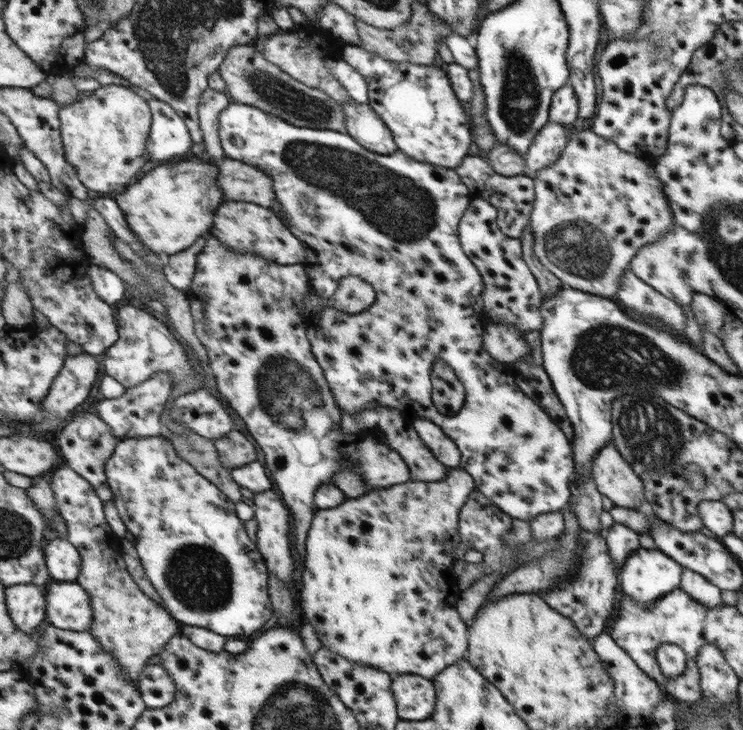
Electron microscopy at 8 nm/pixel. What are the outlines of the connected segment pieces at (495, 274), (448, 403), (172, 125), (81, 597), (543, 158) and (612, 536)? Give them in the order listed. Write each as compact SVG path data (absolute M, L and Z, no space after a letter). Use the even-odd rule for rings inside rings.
M472 197L463 215L464 222L458 225L458 238L462 250L481 274L486 319L492 323L513 325L520 333L534 330L539 332L544 320L540 314L544 298L537 283L538 277L523 259L521 240L503 234L497 224L497 210L486 200Z
M436 360L430 372L432 400L440 414L456 414L464 404L464 386L444 360Z
M153 97L149 102L155 120L152 136L148 140L153 162L190 154L195 140L184 118L171 104L160 98Z
M52 580L47 585L48 624L64 630L89 631L96 621L92 594L78 581Z
M548 122L532 142L531 148L525 157L531 172L528 176L534 178L540 169L552 165L560 157L568 142L566 126L556 122Z
M614 523L604 532L608 550L612 554L614 566L616 566L616 574L620 574L624 560L638 548L640 548L639 534L634 532L632 528L628 528L622 524Z

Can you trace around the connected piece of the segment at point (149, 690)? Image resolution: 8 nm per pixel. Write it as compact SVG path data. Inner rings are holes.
M162 664L144 668L140 680L141 692L150 709L161 709L176 702L178 685L172 673Z

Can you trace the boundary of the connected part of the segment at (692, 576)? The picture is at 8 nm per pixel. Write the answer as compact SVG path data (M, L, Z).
M684 567L680 589L687 591L696 602L700 602L708 609L723 606L722 594L718 586L710 583L704 576Z

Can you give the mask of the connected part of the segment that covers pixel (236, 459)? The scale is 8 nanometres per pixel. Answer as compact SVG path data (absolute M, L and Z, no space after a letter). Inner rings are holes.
M234 429L224 438L216 439L223 464L230 470L257 462L258 448L240 430Z

